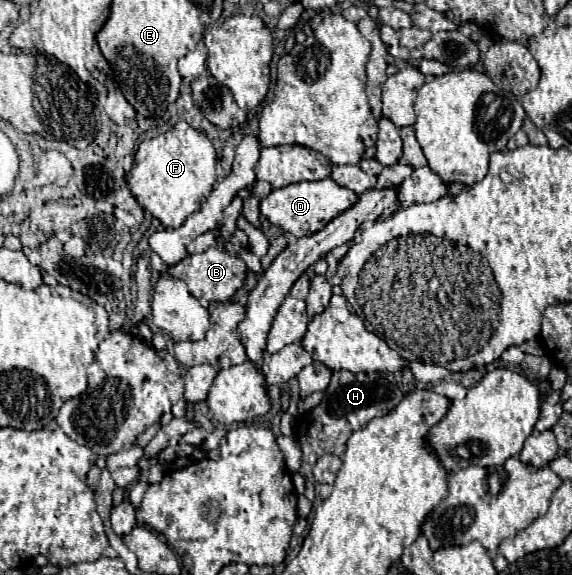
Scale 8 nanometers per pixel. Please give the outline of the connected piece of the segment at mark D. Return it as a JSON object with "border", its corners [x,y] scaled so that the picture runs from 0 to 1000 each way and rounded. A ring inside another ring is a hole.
{"border":[[[572,308],[561,315],[523,315],[495,329],[477,329],[467,343],[456,346],[453,367],[474,391],[516,412],[530,412],[561,402],[582,377],[589,377],[593,370],[600,370],[621,353],[624,353],[624,339],[617,332],[593,325],[579,308]]]}

